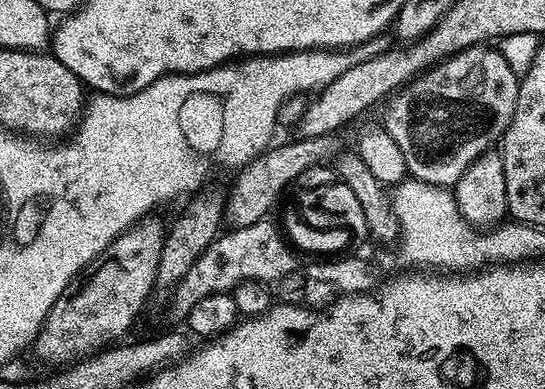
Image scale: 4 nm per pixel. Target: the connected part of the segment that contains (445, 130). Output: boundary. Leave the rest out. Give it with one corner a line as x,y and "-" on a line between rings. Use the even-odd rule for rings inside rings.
481,43
445,57
439,64
416,77
411,82
411,89
412,93
401,92
391,102
393,105
388,109
386,122
388,134
394,143
398,143
398,147
402,147
409,174
415,180
441,187
454,187
469,167
503,138
506,127
510,127
514,109
518,107
520,77
514,66
506,63
499,48

